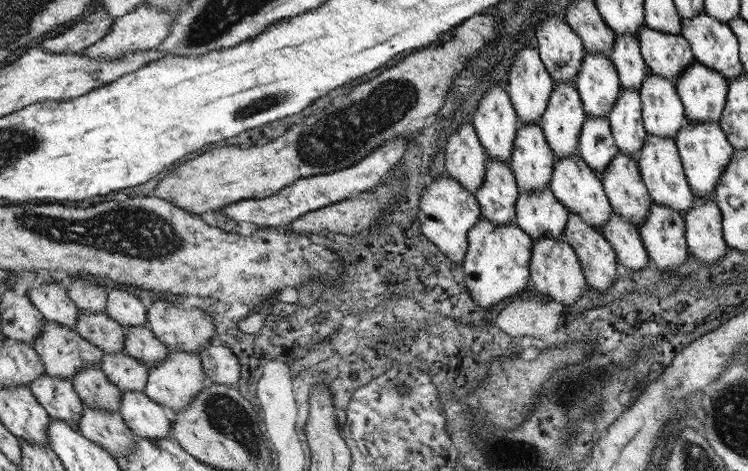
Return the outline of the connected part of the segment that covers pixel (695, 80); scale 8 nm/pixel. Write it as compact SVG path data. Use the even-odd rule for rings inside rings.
M697 62L675 80L679 100L683 100L685 120L693 124L719 124L727 106L727 80Z

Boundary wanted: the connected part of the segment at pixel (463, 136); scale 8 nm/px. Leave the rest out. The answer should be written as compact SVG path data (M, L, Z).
M463 124L449 136L443 164L451 178L473 196L477 194L487 172L487 152L479 142L473 124Z

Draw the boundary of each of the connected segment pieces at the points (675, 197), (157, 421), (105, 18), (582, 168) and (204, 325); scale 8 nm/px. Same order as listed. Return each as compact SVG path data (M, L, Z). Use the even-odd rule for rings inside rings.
M645 134L645 146L643 146L641 154L637 154L637 166L639 166L641 178L647 186L647 192L651 194L651 202L655 206L669 208L671 212L677 212L681 216L693 208L695 194L691 192L691 186L687 182L675 140L663 140L663 138L653 138L653 136Z
M123 390L119 414L131 428L133 436L139 438L171 438L171 414L147 398L145 392Z
M99 8L99 12L85 16L81 22L73 24L65 32L43 40L39 48L43 48L43 52L47 54L79 54L97 40L101 40L111 28L111 24L113 16L109 16L105 8Z
M577 152L571 154L571 156L555 158L555 168L553 168L553 178L551 178L549 188L551 188L553 196L555 196L555 200L569 214L579 214L583 218L583 222L587 222L591 228L597 228L601 232L603 226L609 222L613 208L611 208L609 200L607 200L607 192L603 190L603 182L587 166L587 162L583 162L583 158Z
M151 302L147 318L151 322L149 330L169 350L185 350L197 354L215 338L217 332L209 314L197 308L185 310L181 304L173 306L169 302Z

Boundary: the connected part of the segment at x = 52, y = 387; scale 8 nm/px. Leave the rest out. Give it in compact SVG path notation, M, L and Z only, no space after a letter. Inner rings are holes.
M43 372L43 376L39 376L27 386L37 398L37 402L47 410L51 420L61 420L67 422L71 428L77 428L83 414L83 402L75 394L69 380L51 378Z

